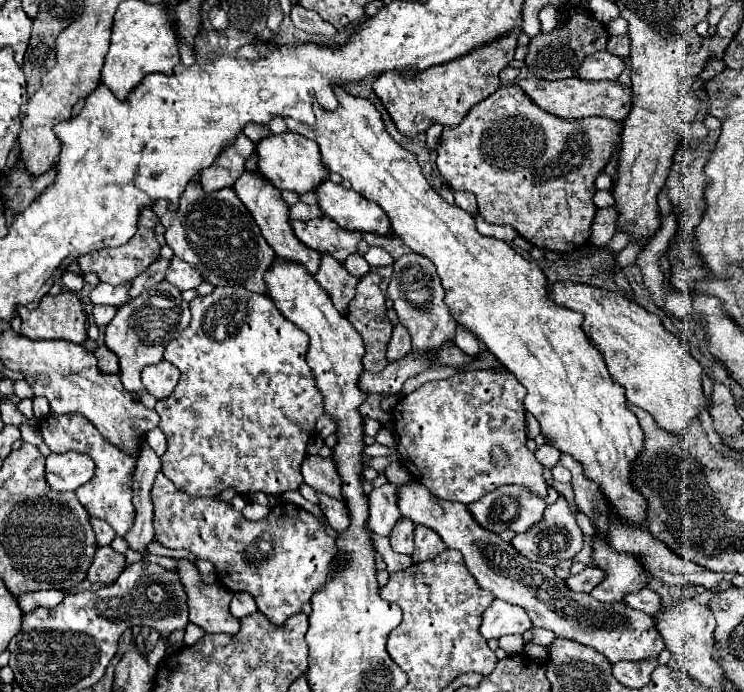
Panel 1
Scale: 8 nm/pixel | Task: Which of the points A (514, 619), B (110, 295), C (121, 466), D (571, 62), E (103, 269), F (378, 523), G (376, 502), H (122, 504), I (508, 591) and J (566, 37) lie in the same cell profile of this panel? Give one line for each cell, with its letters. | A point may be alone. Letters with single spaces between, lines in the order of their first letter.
A
B
C H
D J
E
F G
I

